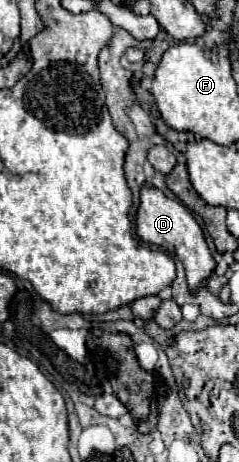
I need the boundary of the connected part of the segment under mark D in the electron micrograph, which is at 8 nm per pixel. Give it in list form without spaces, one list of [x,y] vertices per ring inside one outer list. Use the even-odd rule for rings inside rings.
[[[150,185],[142,187],[140,207],[138,207],[138,215],[136,215],[136,233],[144,243],[160,245],[182,261],[182,265],[186,269],[188,287],[192,293],[196,293],[216,269],[216,261],[208,249],[204,233],[202,233],[200,225],[196,223],[196,219],[190,215],[190,211],[180,201],[168,199],[162,191],[158,191]]]

